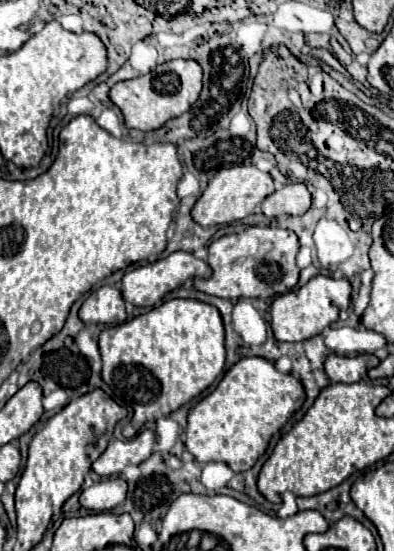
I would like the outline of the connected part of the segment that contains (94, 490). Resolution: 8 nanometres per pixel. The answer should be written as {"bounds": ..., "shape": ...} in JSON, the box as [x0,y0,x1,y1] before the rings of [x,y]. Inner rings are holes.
{"bounds":[79,477,127,511],"shape":[[[115,477],[115,479],[97,481],[91,487],[83,489],[79,501],[85,509],[111,511],[125,501],[125,495],[127,495],[127,483],[121,477]]]}

